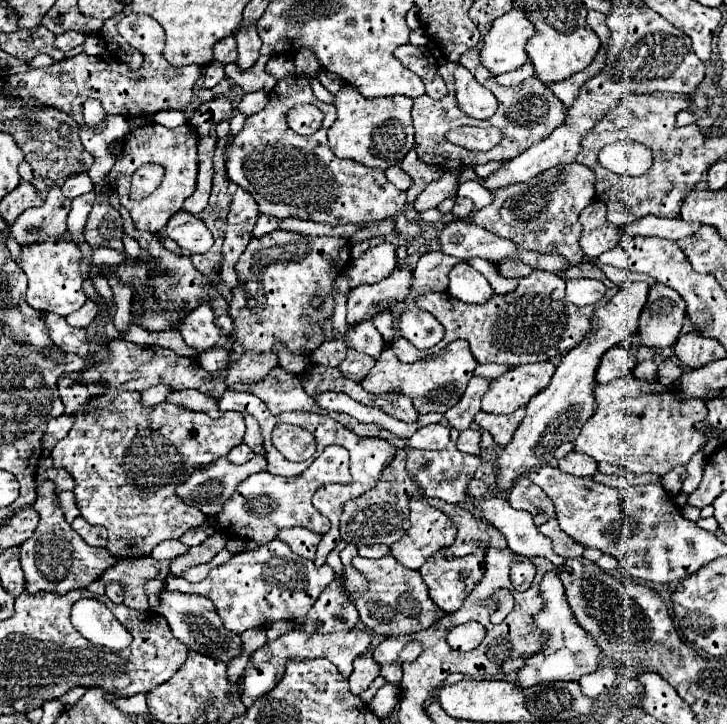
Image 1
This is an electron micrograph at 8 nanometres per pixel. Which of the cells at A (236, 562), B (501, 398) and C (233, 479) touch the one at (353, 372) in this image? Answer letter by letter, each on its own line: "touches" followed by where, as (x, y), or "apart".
A: apart
B: apart
C: apart

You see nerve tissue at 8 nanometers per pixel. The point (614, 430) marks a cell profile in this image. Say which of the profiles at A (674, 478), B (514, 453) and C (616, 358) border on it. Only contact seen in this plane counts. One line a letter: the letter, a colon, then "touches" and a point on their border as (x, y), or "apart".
A: touches (671, 468)
B: touches (592, 414)
C: touches (615, 379)

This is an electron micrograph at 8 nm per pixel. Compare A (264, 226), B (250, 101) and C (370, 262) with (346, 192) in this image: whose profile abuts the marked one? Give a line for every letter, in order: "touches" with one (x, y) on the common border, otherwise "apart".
A: touches (270, 215)
B: touches (262, 108)
C: apart

